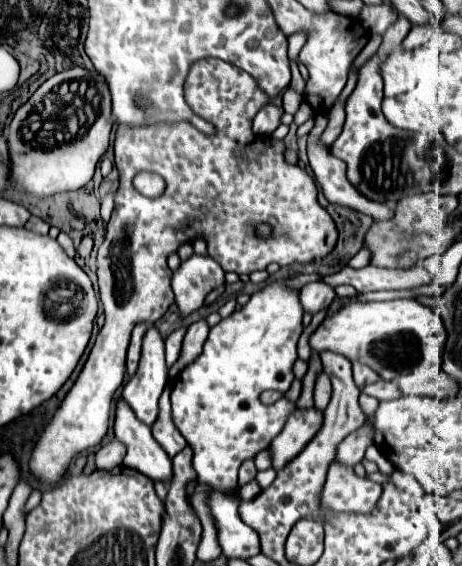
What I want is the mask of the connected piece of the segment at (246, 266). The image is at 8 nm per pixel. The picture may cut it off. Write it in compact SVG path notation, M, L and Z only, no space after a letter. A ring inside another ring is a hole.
M204 58L194 62L190 68L184 82L184 98L198 116L216 126L214 136L204 136L190 124L154 124L150 128L126 128L120 124L116 130L114 156L120 172L120 186L114 200L114 212L108 222L106 240L98 250L98 286L106 324L98 332L90 358L86 360L78 380L62 400L52 420L46 424L30 454L28 472L42 486L56 486L68 474L70 464L80 456L80 452L98 446L106 436L112 400L126 374L126 350L132 328L142 320L152 326L174 302L174 298L170 298L170 268L166 260L168 254L178 250L182 240L206 236L208 254L218 260L226 272L236 274L266 270L272 262L280 266L318 262L324 260L336 246L338 230L334 220L330 220L330 214L316 200L318 188L314 178L300 166L284 162L282 140L274 140L272 136L256 136L250 130L252 118L268 102L268 96L258 92L252 76L218 58ZM142 170L156 172L166 180L166 192L160 198L146 198L132 186L132 178ZM258 222L266 222L274 228L274 240L258 240L258 236L254 236L252 226Z

